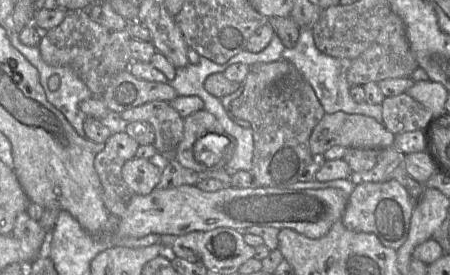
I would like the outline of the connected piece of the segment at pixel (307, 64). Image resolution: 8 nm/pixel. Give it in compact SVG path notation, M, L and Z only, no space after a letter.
M300 27L296 45L293 48L285 48L281 59L290 62L295 71L311 85L325 113L341 111L347 114L362 114L373 117L383 125L381 104L357 103L349 93L350 85L347 81L347 72L351 66L351 60L331 57L320 52L314 44L311 28Z

